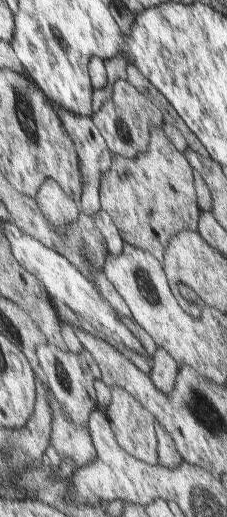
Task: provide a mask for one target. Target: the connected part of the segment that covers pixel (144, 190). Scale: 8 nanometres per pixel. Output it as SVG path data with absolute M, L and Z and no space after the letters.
M152 127L152 146L138 158L130 160L125 156L114 155L114 166L102 176L101 200L103 209L114 218L125 240L144 250L153 252L163 263L167 260L172 241L184 230L196 232L202 213L198 208L197 192L194 184L193 167L186 154L176 148L162 128Z

